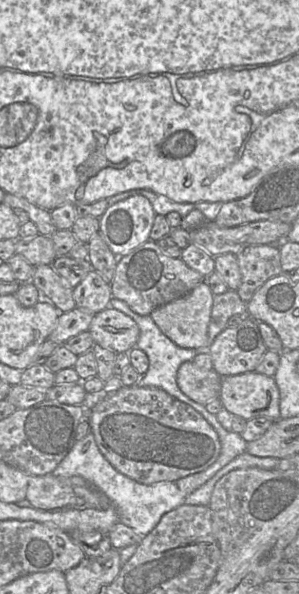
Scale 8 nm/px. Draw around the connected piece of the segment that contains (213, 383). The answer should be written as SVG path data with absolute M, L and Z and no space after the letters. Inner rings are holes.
M186 361L180 365L176 380L179 389L187 397L205 406L219 398L222 378L213 368L206 370L192 361Z

